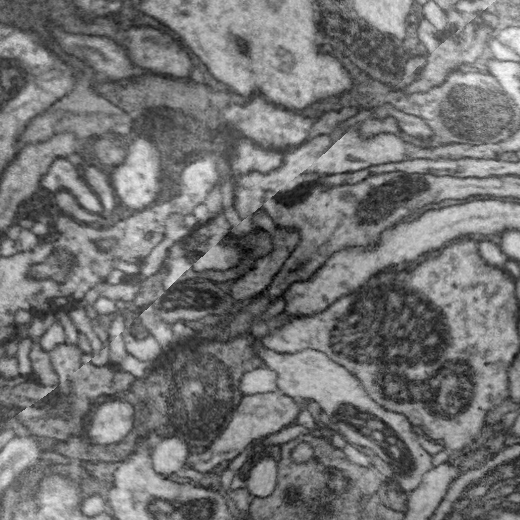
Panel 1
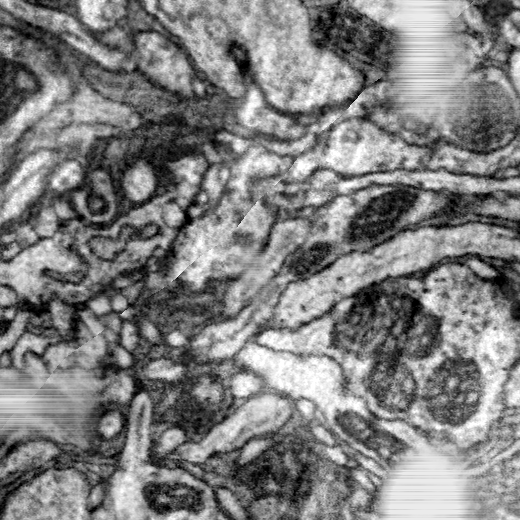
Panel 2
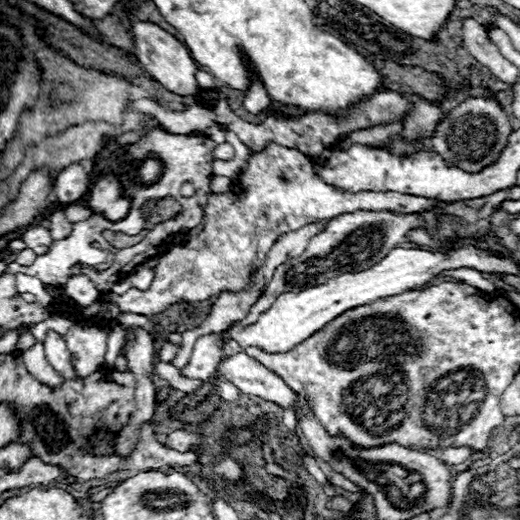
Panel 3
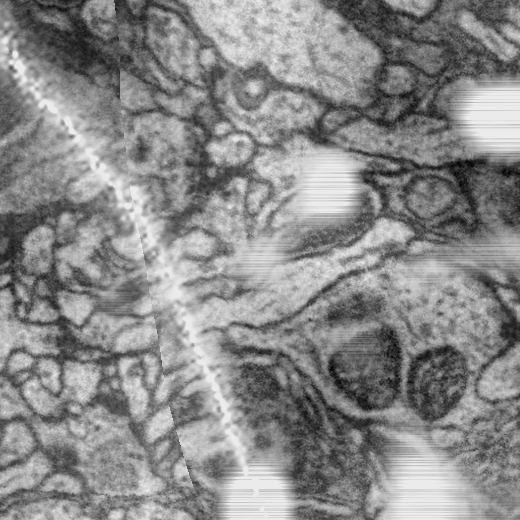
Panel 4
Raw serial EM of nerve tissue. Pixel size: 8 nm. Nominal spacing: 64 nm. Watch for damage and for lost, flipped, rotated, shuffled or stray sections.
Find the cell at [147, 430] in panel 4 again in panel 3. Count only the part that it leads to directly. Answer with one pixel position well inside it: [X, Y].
[204, 363]

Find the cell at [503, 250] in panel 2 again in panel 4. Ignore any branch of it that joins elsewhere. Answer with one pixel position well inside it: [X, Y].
[290, 286]

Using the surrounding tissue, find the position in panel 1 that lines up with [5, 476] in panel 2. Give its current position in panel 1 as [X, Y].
[6, 471]

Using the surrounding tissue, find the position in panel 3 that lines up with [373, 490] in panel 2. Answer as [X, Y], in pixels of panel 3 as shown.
[358, 515]

